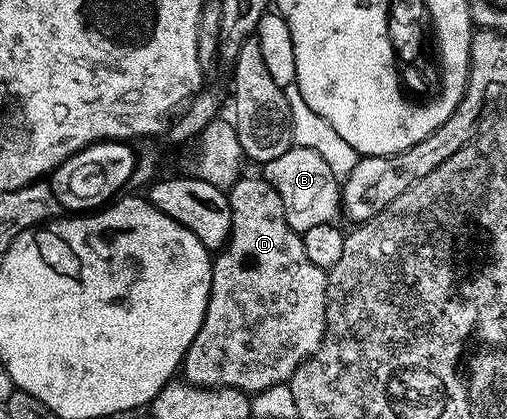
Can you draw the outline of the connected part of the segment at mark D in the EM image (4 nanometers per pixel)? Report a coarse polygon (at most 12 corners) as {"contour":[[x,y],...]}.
{"contour":[[260,175],[183,361],[199,388],[256,394],[321,347],[326,269]]}

